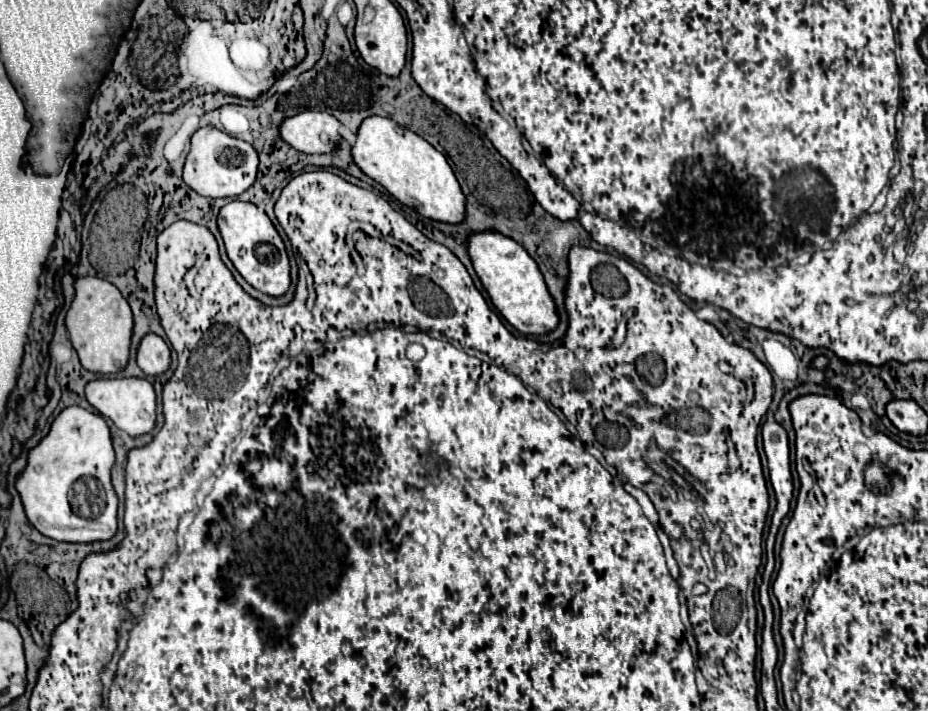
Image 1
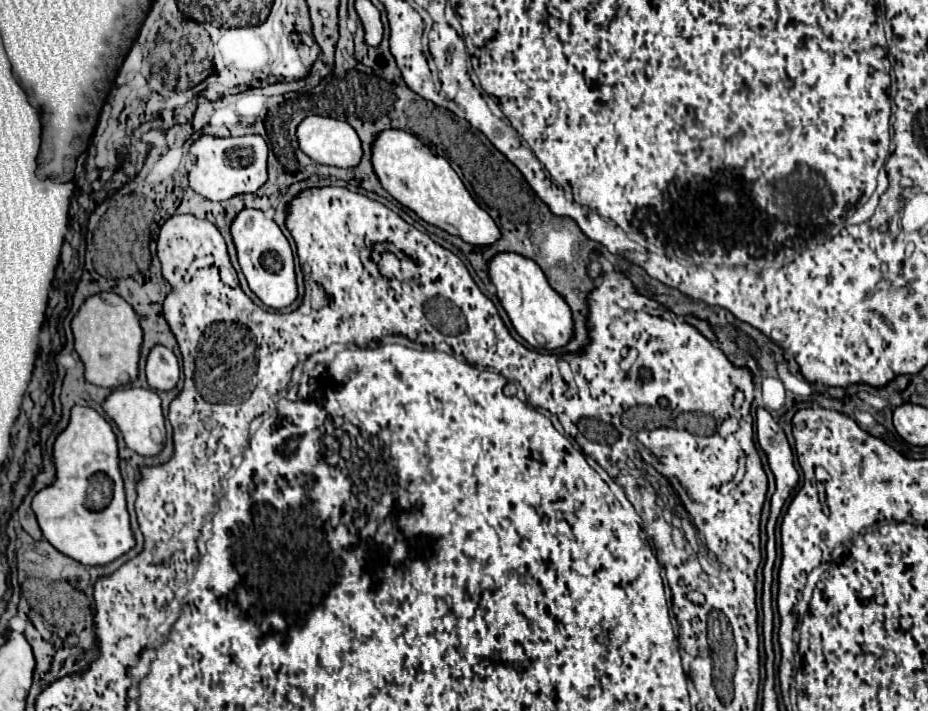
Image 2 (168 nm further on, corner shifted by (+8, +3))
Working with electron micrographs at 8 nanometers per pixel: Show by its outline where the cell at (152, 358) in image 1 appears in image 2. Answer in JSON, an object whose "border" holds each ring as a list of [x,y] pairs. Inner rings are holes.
{"border":[[[157,344],[149,350],[145,362],[145,374],[151,388],[171,390],[179,380],[179,362],[169,348]]]}

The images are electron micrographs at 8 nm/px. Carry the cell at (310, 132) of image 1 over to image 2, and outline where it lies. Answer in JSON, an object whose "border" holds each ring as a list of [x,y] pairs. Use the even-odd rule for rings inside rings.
{"border":[[[307,116],[301,120],[301,124],[295,130],[295,138],[299,142],[299,148],[315,162],[319,164],[329,164],[329,166],[339,166],[339,168],[351,168],[357,166],[361,160],[361,140],[353,132],[353,128],[337,118],[329,116]]]}

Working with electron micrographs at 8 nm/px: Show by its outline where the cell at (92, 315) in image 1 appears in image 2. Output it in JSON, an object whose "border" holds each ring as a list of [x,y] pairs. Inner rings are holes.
{"border":[[[97,292],[89,296],[71,320],[75,352],[79,354],[85,380],[103,388],[117,388],[137,378],[137,362],[141,348],[141,326],[133,308],[117,294]]]}

